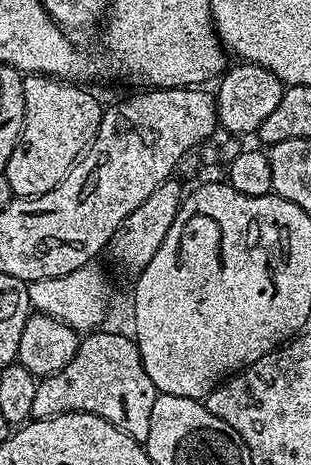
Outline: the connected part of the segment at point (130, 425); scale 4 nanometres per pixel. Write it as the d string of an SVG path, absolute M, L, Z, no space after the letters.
M102 331L83 335L72 362L64 370L38 380L31 417L47 420L69 412L87 412L112 422L112 426L127 432L133 440L144 442L148 438L148 426L152 426L152 406L160 395L159 390L152 378L148 378L148 370L144 370L137 343L129 335Z

